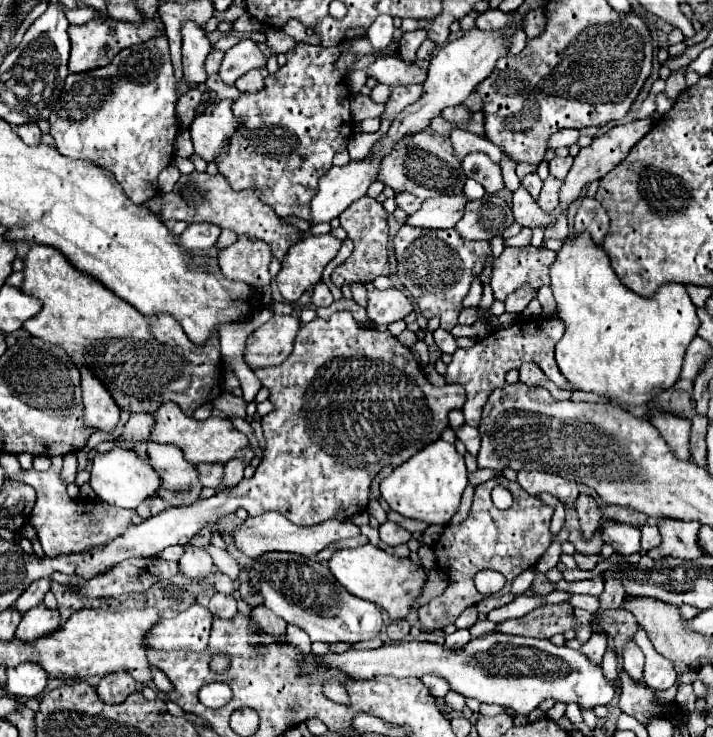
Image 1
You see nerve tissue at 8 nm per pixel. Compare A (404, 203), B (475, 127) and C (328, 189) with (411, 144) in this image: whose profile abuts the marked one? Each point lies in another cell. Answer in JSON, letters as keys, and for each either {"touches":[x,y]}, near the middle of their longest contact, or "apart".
{"A":{"touches":[410,192]},"B":"apart","C":{"touches":[377,171]}}

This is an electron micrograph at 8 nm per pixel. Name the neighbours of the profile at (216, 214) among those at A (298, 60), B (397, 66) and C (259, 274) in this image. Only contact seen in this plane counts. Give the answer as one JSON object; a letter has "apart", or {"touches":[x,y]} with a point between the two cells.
{"A":{"touches":[250,188]},"B":"apart","C":{"touches":[261,240]}}

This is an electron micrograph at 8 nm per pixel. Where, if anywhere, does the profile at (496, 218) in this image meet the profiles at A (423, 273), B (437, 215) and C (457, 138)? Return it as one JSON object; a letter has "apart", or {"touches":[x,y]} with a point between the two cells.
{"A":{"touches":[469,239]},"B":{"touches":[461,215]},"C":"apart"}

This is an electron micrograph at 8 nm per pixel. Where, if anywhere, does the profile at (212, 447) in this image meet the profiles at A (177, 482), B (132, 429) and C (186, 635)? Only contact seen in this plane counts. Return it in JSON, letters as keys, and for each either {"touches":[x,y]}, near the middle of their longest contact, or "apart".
{"A":{"touches":[175,446]},"B":{"touches":[153,426]},"C":"apart"}

